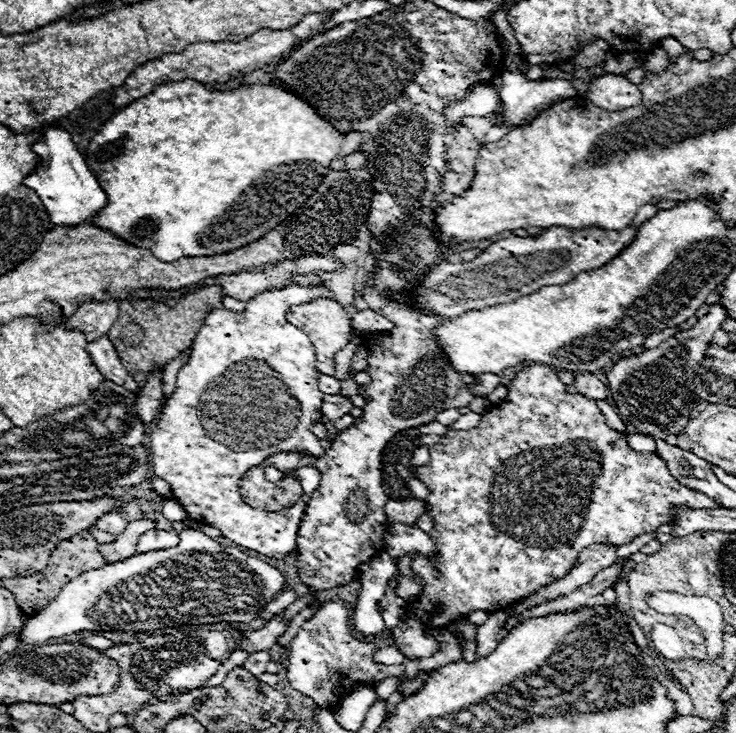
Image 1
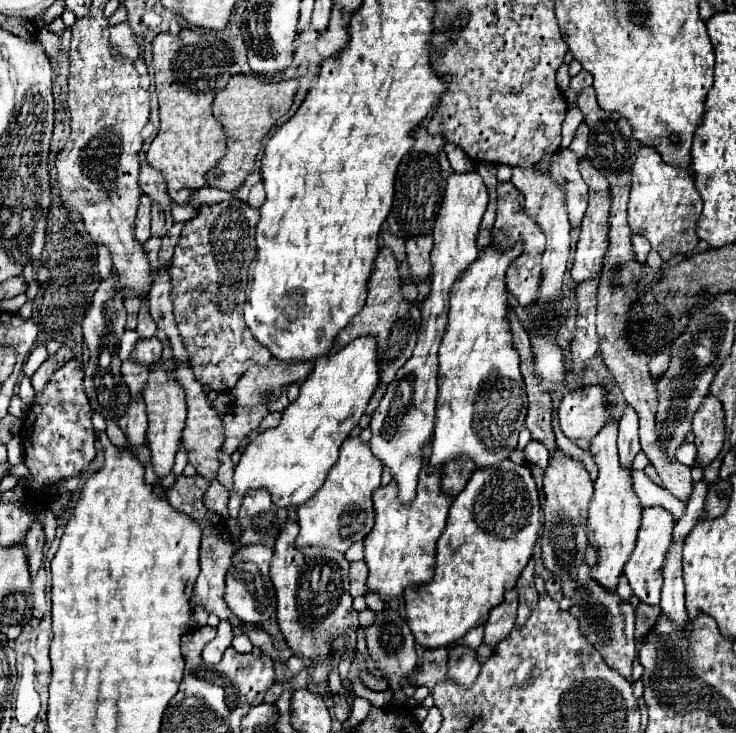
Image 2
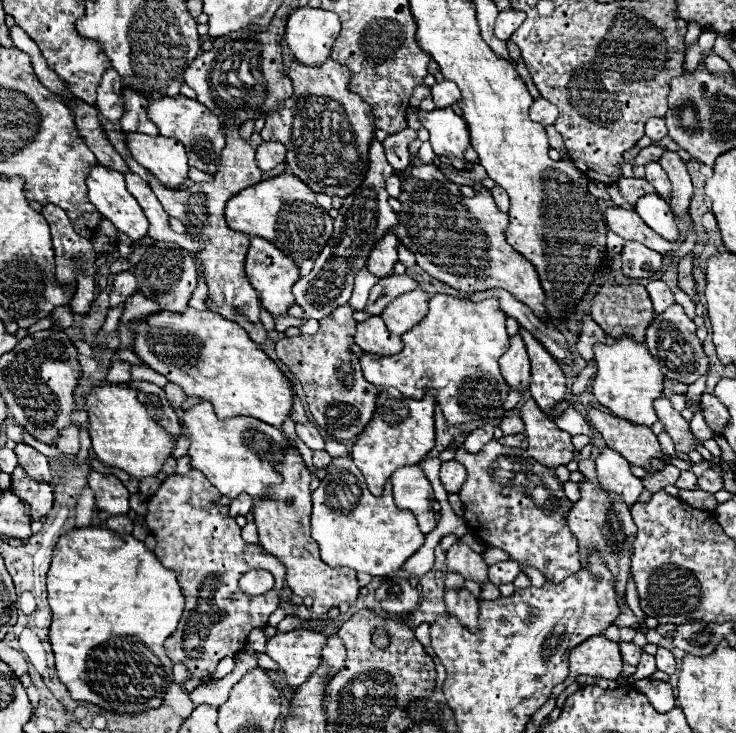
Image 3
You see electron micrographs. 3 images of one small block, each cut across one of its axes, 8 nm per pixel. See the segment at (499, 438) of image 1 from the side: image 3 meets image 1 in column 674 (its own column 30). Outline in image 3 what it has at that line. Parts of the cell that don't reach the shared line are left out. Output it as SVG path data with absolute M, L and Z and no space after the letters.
M22 468L12 472L12 492L32 506L32 520L40 520L52 510L52 486L30 480Z

